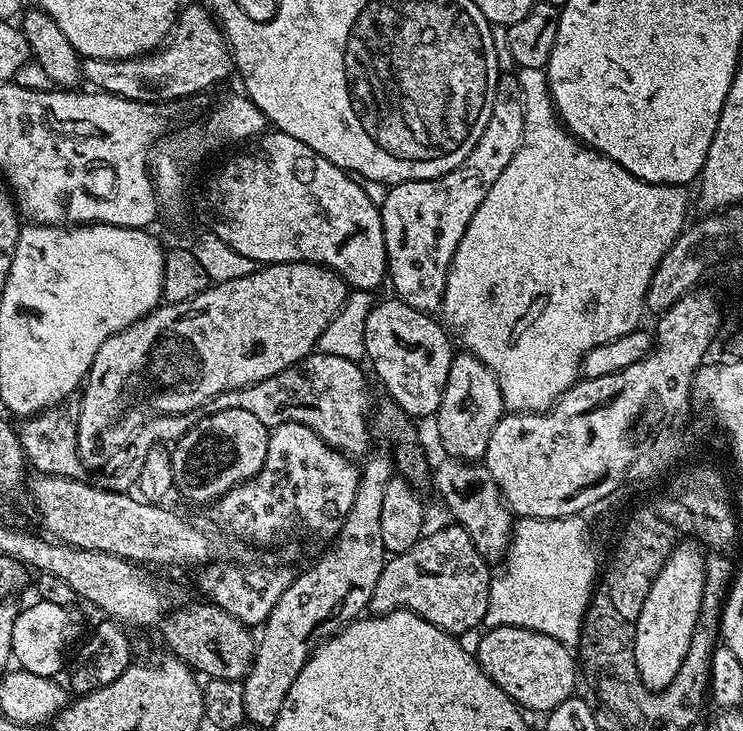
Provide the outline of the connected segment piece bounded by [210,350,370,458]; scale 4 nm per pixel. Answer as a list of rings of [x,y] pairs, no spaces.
[[[316,350],[294,366],[262,382],[218,394],[210,401],[210,408],[214,412],[231,408],[250,410],[250,414],[254,414],[254,418],[258,418],[258,422],[262,422],[270,430],[286,422],[298,422],[302,426],[310,426],[310,430],[314,430],[318,438],[325,440],[329,448],[337,448],[349,458],[357,458],[356,456],[360,455],[363,457],[369,451],[367,448],[368,440],[370,441],[370,404],[368,408],[368,380],[360,367],[357,361],[350,358],[338,358],[335,354],[322,354]]]

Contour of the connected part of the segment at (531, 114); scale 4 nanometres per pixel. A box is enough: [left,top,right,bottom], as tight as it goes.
[439,68,688,412]

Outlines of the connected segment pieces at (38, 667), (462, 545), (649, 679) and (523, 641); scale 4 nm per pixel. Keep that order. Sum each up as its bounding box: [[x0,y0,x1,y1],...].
[[12,599,81,678],[371,522,492,637],[634,543,705,692],[474,622,578,714]]

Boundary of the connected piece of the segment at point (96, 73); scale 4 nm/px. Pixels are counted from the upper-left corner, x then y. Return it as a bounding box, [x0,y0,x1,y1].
[81,3,234,104]

